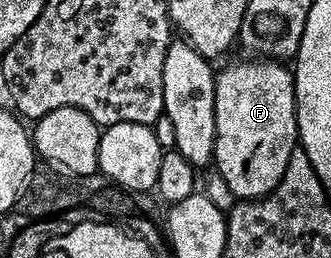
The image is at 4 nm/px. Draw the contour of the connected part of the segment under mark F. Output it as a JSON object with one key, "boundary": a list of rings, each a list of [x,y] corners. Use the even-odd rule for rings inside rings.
{"boundary":[[[245,58],[230,64],[227,68],[218,68],[214,77],[214,109],[216,110],[216,138],[214,139],[213,167],[218,167],[222,180],[228,191],[238,200],[259,200],[260,197],[273,192],[274,187],[284,178],[284,170],[288,166],[288,158],[292,158],[292,150],[299,147],[298,119],[296,118],[296,102],[294,101],[294,74],[285,63],[269,58]]]}

